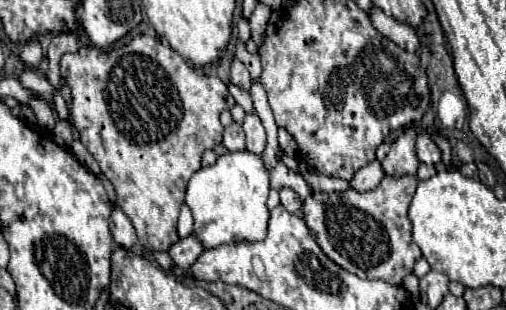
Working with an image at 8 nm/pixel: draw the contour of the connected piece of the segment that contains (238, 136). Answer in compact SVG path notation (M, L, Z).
M231 123L229 127L225 127L223 145L225 145L229 151L245 149L245 133L243 133L243 129L241 129L239 123Z

